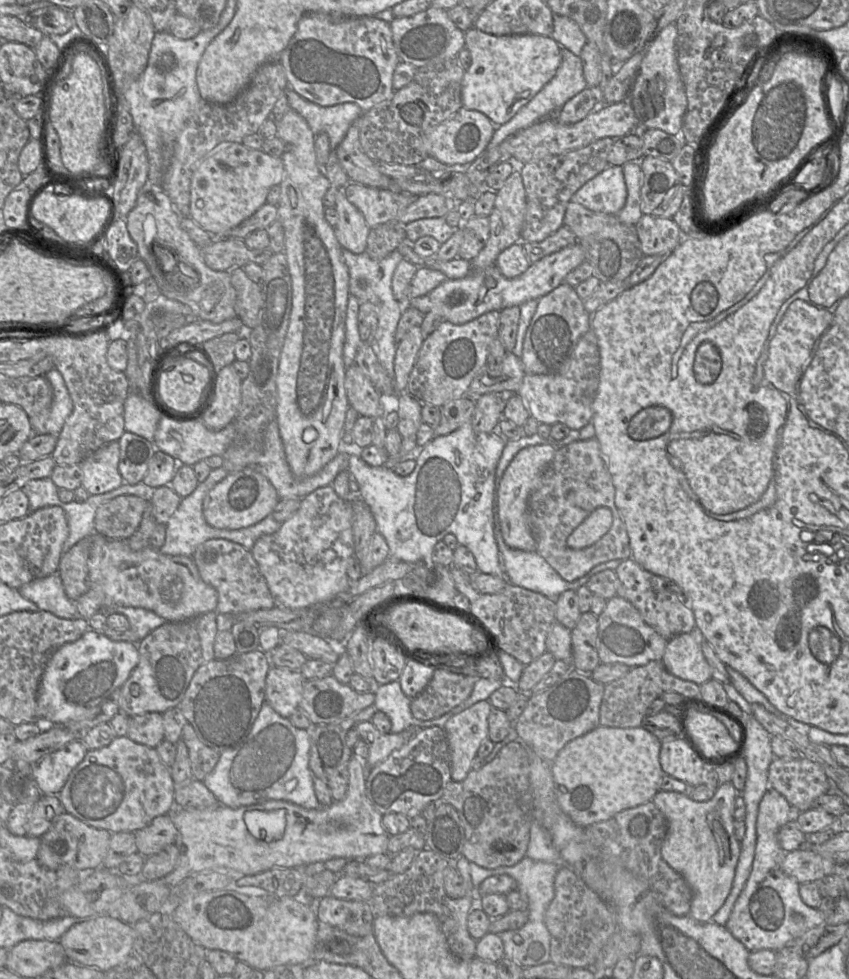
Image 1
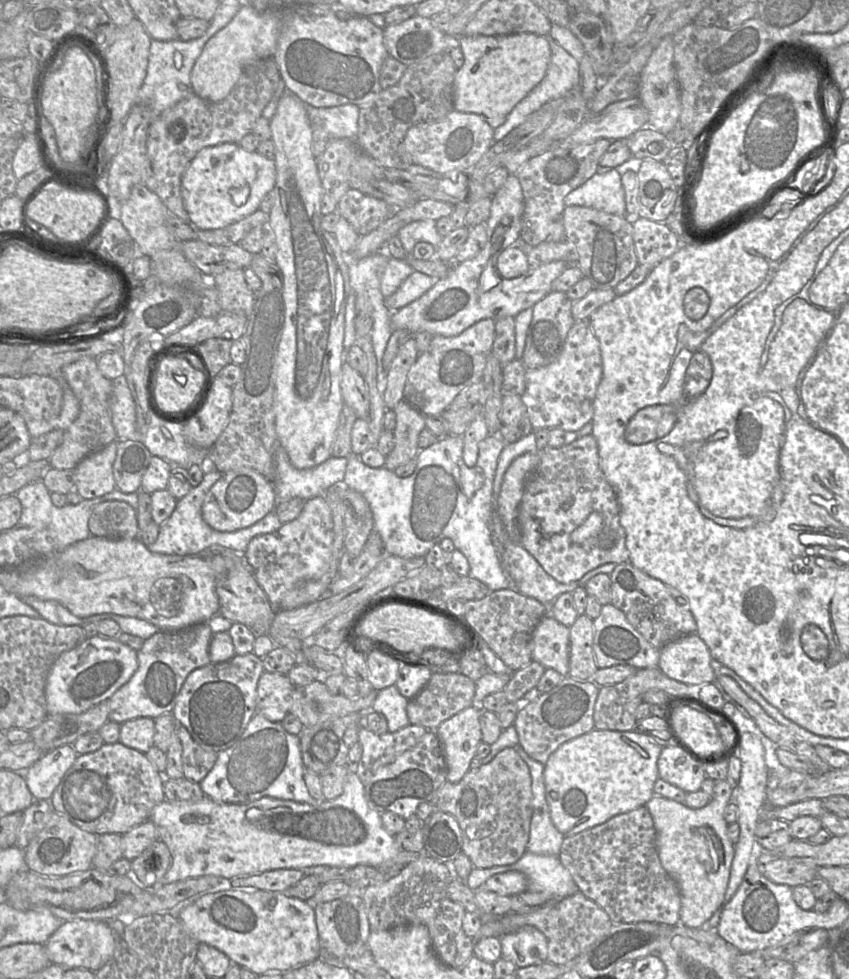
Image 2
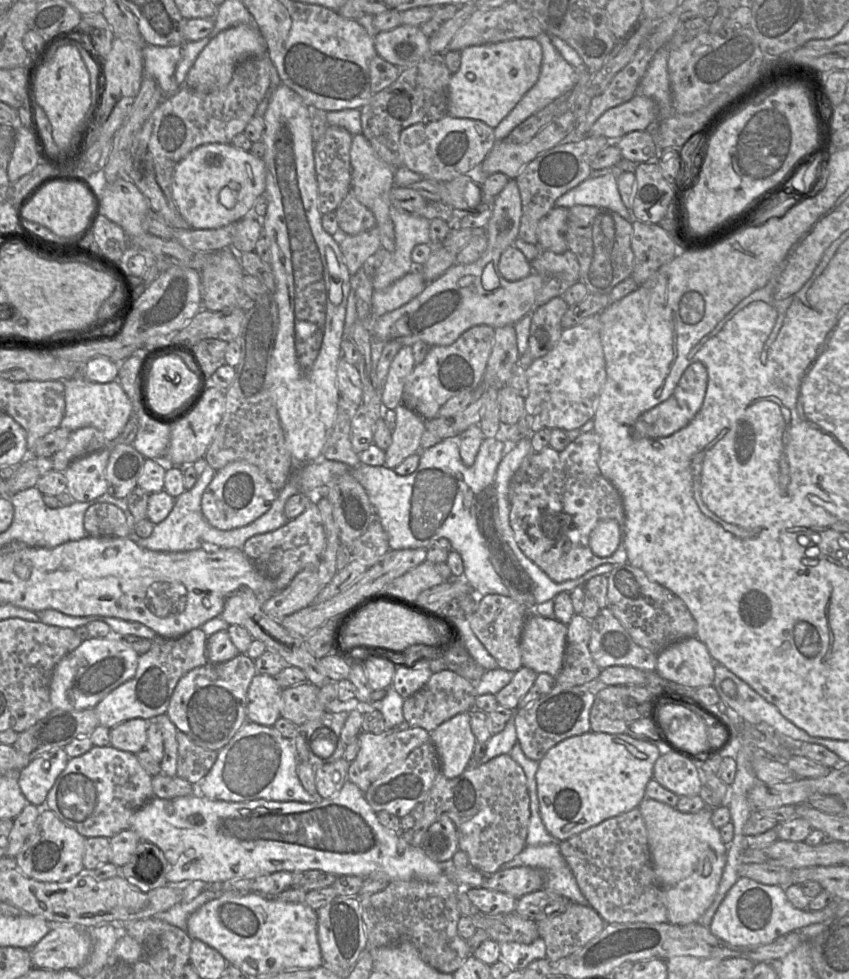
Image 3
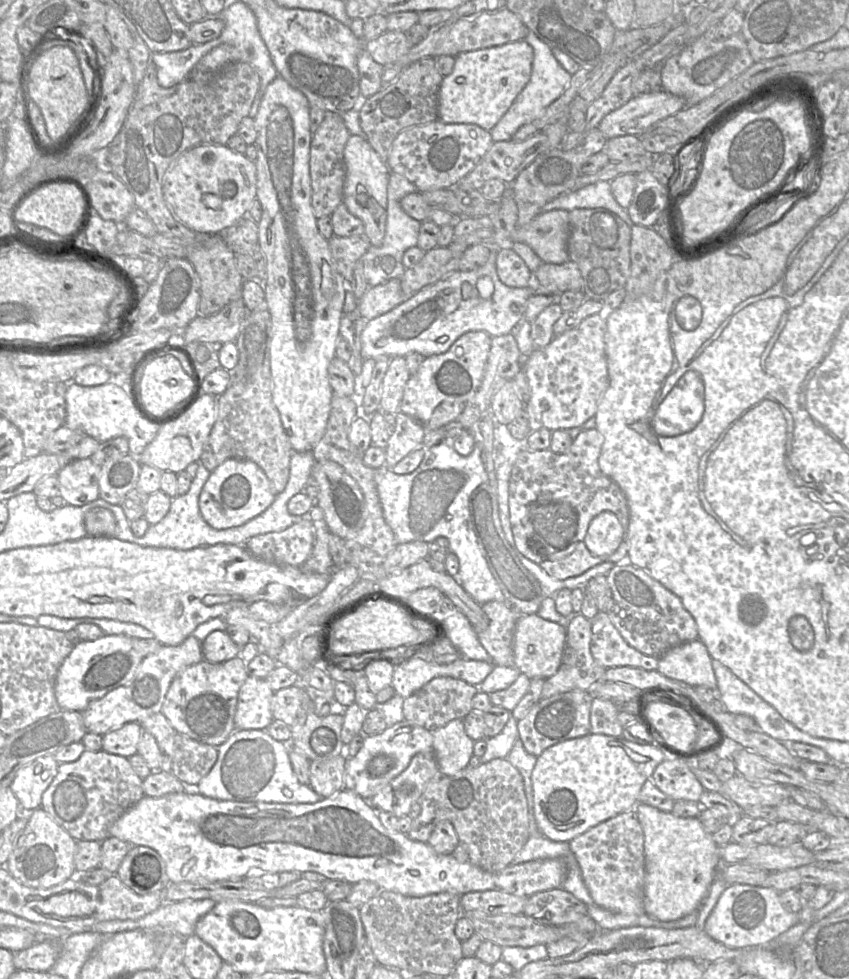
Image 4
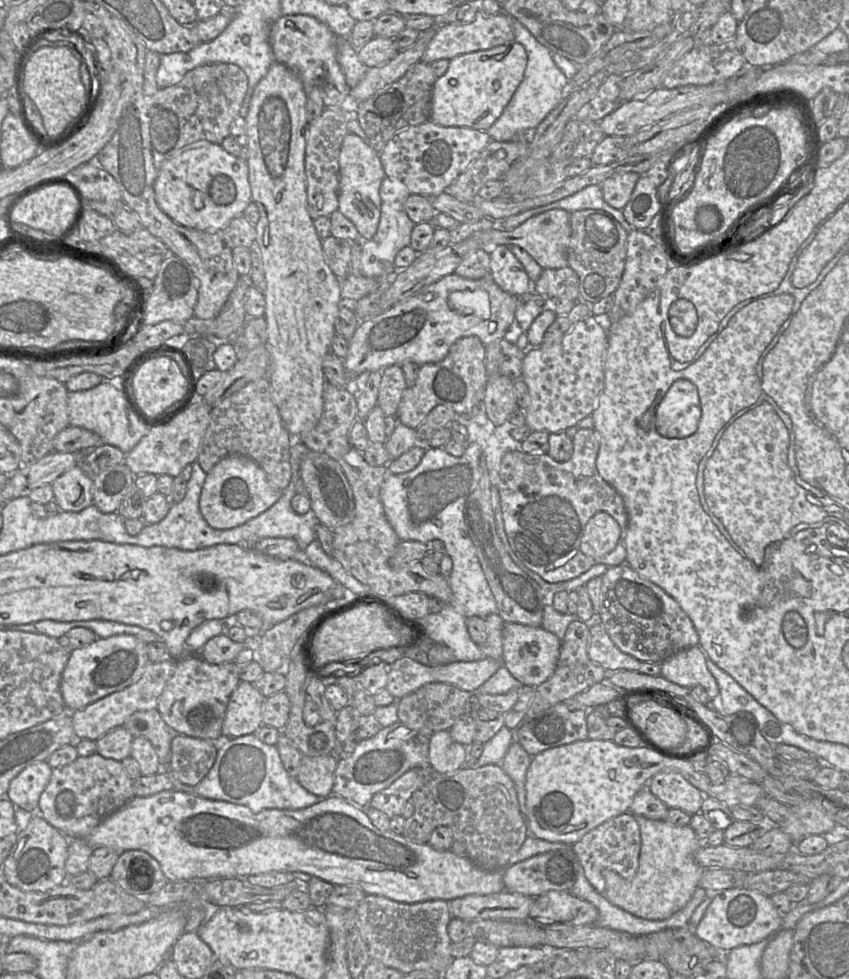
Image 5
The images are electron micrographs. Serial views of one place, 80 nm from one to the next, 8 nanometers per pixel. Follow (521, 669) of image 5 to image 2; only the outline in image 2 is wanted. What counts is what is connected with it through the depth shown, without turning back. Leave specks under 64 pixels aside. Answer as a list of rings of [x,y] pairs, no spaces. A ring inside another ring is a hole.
[[[545,615],[533,632],[532,660],[540,663],[546,669],[552,668],[562,676],[569,672],[569,639],[570,628],[564,626],[551,615]]]

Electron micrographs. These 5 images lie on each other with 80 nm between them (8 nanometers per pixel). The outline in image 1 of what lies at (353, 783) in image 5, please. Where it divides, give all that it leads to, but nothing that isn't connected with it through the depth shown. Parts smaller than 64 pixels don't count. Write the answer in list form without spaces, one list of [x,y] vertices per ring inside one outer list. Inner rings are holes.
[[[371,721],[360,722],[355,726],[360,737],[369,748],[369,754],[366,759],[366,766],[373,768],[380,764],[389,755],[403,747],[417,732],[416,728],[409,728],[400,733],[382,734],[377,730]]]

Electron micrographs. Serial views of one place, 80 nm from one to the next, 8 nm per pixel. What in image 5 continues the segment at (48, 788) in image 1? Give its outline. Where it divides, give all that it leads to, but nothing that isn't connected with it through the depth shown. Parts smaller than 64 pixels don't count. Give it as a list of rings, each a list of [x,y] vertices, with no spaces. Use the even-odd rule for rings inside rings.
[[[47,761],[24,768],[10,782],[6,797],[21,813],[37,813],[39,798],[50,781],[52,770]]]

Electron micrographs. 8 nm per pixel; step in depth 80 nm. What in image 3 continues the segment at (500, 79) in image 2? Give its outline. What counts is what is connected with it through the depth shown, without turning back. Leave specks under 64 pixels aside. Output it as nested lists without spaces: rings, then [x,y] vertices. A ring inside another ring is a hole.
[[[518,38],[470,46],[460,53],[460,69],[449,81],[448,115],[480,120],[494,129],[537,82],[542,47],[535,38]]]

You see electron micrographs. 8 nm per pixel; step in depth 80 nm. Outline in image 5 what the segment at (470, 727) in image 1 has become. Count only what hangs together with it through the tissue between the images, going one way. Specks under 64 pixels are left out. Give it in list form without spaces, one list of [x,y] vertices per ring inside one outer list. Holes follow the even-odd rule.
[[[442,730],[430,737],[429,765],[442,774],[459,771],[466,760],[467,747],[455,742],[449,730]]]

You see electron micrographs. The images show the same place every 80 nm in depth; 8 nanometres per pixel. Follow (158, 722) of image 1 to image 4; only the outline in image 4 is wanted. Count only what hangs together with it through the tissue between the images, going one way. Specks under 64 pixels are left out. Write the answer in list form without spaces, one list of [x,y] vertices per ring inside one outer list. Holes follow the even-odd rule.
[[[129,722],[102,736],[102,750],[124,757],[137,753],[143,729],[140,722]]]

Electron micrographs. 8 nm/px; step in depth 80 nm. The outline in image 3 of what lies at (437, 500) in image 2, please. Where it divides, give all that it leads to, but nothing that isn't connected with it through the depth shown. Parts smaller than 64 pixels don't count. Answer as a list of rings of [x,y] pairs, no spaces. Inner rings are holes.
[[[458,437],[448,438],[420,450],[419,465],[410,475],[398,475],[385,465],[369,466],[362,463],[350,469],[350,473],[365,489],[375,516],[387,534],[390,550],[427,549],[439,539],[447,538],[453,550],[461,555],[463,578],[476,595],[509,596],[508,589],[490,562],[473,514],[476,495],[494,485],[503,448],[504,443],[496,438],[485,438],[474,464],[467,467],[460,457]]]

